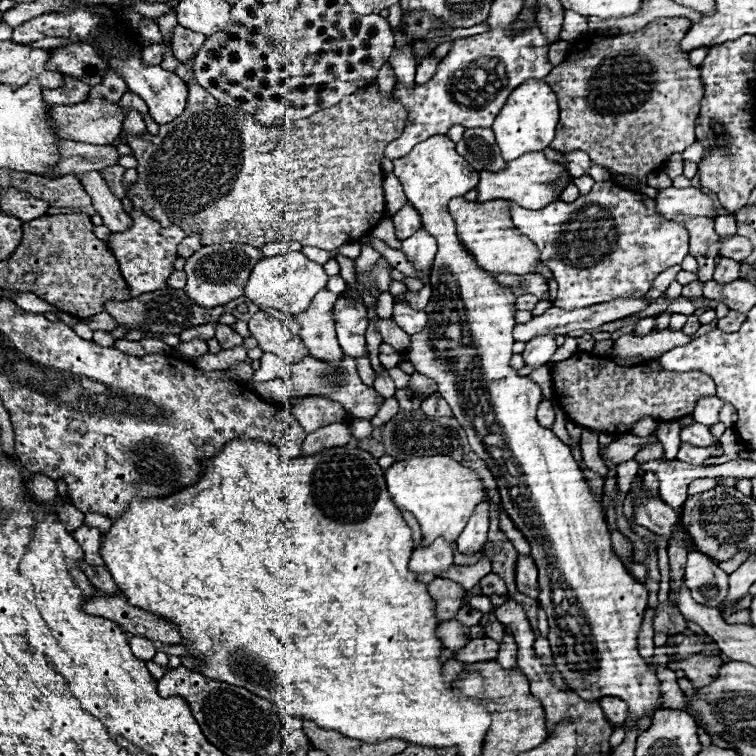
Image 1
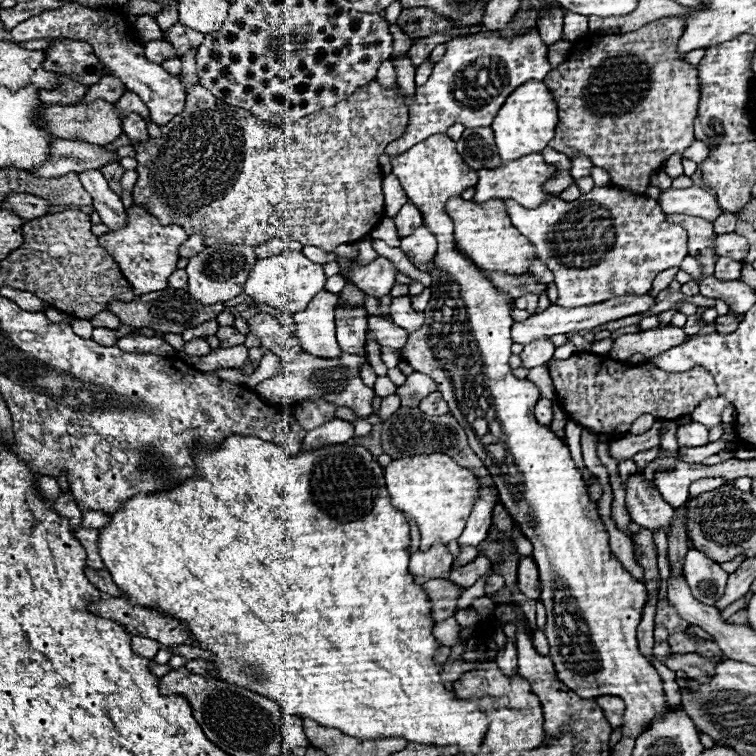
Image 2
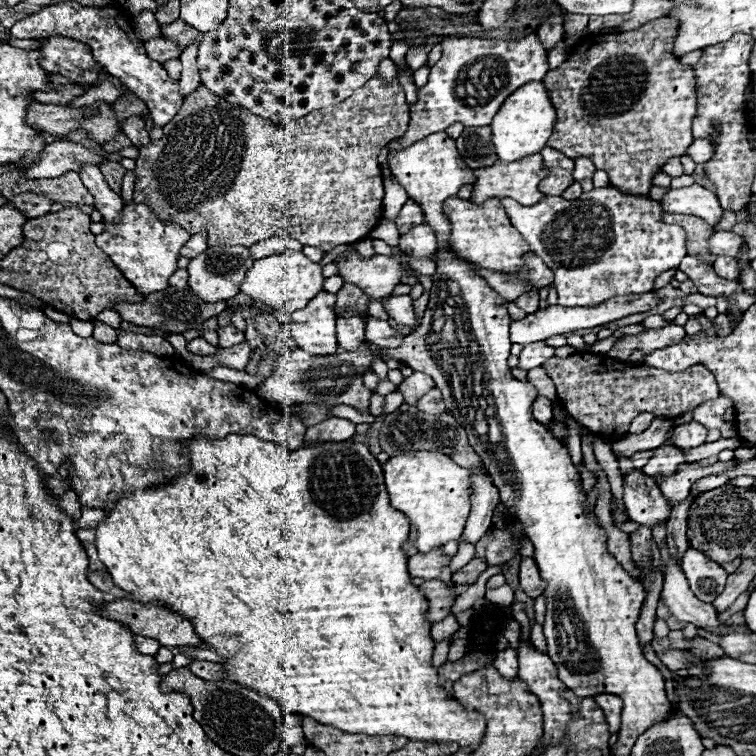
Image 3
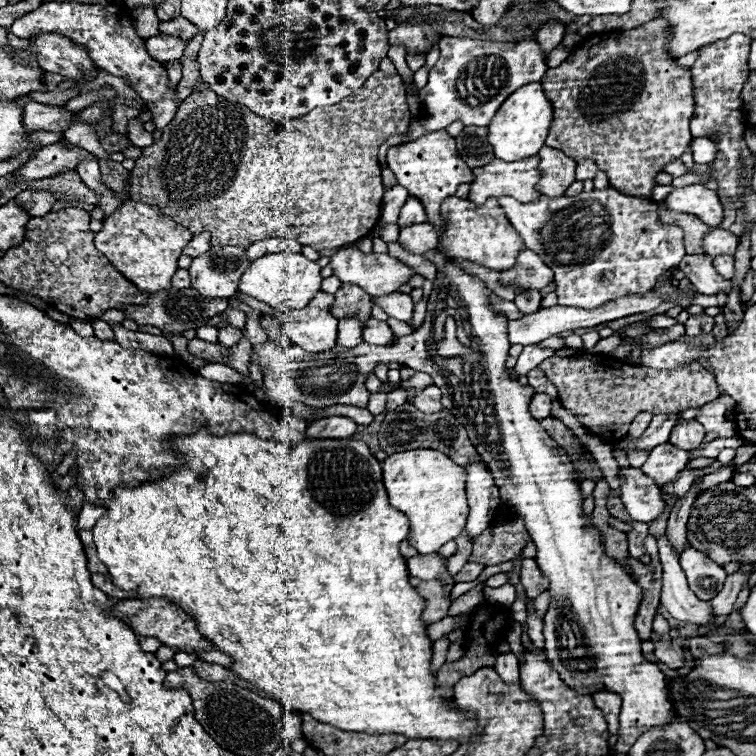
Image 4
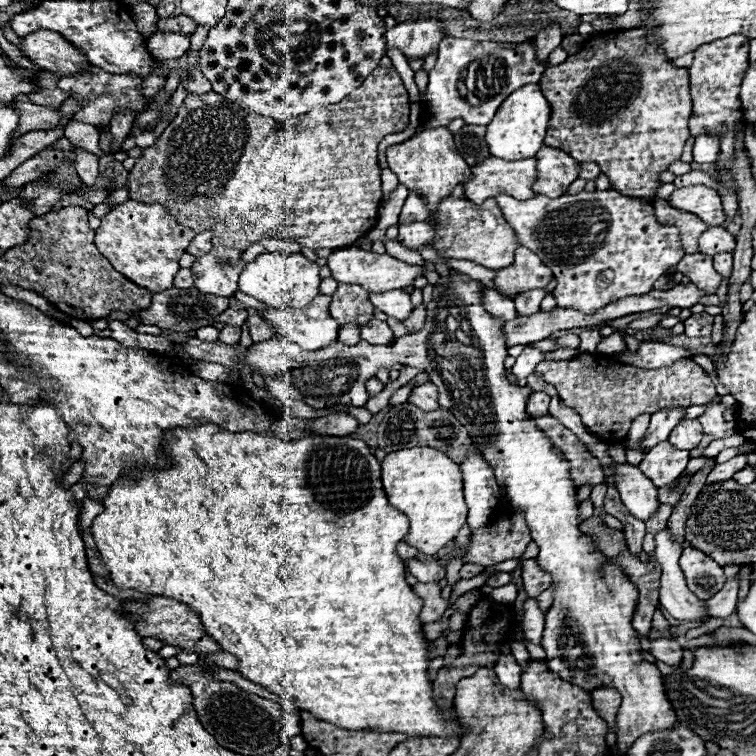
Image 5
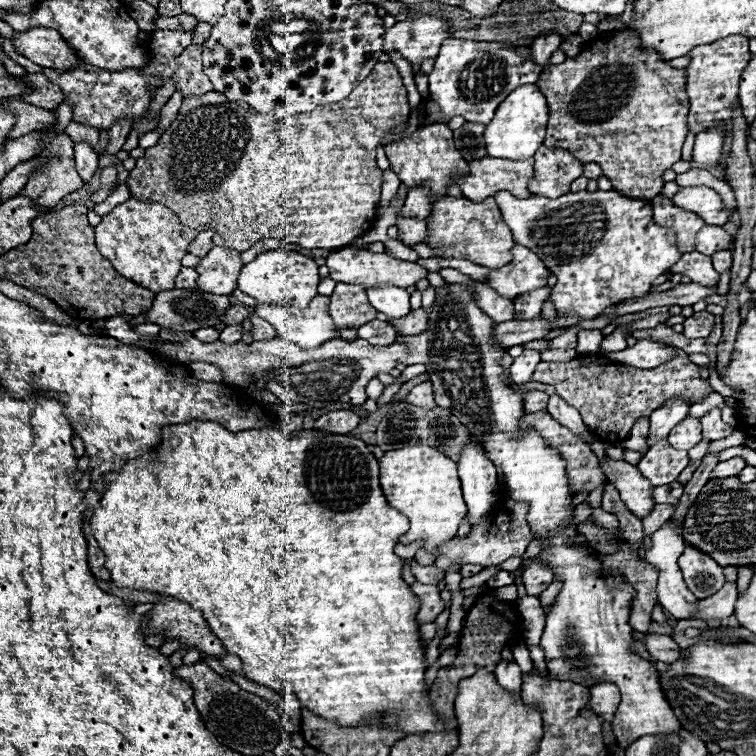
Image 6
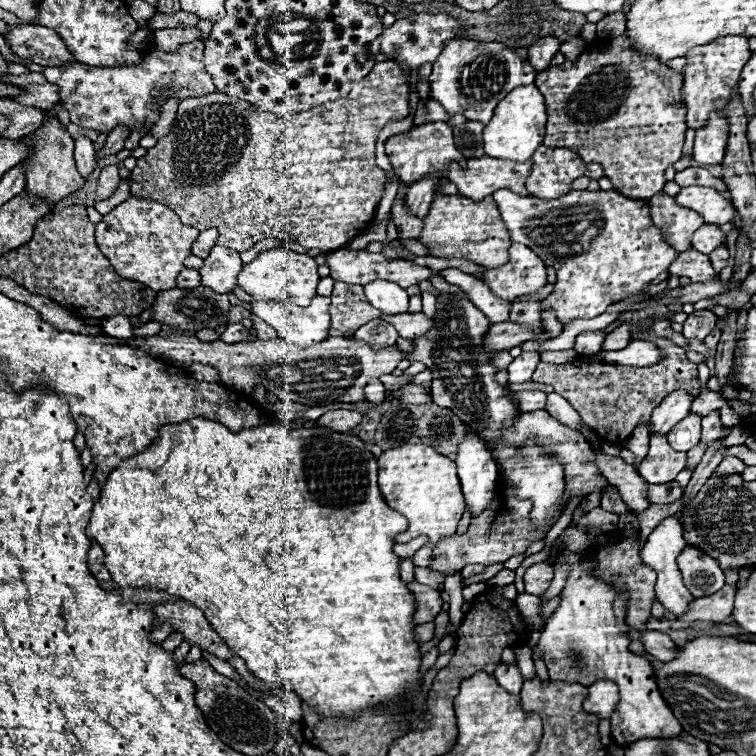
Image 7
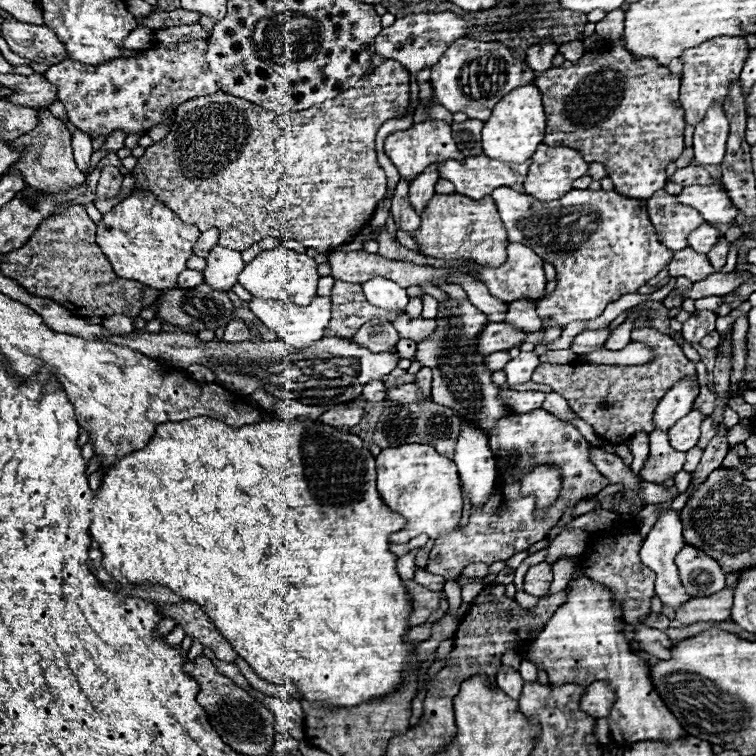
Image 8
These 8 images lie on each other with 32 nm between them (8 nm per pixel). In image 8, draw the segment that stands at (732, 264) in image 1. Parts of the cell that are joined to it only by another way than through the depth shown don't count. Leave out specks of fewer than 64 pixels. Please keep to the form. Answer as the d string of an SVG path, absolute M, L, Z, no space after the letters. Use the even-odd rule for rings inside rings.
M722 236L722 238L720 238L720 242L718 242L718 244L714 244L706 256L708 256L708 260L710 260L710 264L712 264L714 268L722 268L722 266L726 264L728 250L730 250L730 244L728 244L728 242L726 242L726 238Z

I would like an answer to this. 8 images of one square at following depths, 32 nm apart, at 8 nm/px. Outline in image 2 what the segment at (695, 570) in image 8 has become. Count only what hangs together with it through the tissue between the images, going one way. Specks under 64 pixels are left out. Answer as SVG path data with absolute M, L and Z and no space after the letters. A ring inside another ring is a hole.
M688 550L684 558L684 576L696 600L704 604L716 604L716 600L724 594L728 572L720 568L720 564L712 562L698 550Z

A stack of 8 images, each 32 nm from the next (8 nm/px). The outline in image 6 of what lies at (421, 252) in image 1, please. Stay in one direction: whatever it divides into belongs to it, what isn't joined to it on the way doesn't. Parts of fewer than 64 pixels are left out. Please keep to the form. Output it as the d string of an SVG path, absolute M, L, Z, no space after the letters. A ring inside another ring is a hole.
M400 210L396 214L396 226L398 226L398 240L402 240L404 244L422 242L426 236L426 222L416 218L406 218L402 216Z

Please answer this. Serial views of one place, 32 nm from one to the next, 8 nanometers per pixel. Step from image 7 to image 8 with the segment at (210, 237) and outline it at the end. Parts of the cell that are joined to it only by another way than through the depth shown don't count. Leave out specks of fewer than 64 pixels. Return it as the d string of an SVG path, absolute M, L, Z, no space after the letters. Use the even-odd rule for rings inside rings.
M210 228L210 230L202 232L200 238L198 238L198 242L194 244L194 254L200 256L200 258L206 258L208 252L218 244L218 234L220 234L218 228Z

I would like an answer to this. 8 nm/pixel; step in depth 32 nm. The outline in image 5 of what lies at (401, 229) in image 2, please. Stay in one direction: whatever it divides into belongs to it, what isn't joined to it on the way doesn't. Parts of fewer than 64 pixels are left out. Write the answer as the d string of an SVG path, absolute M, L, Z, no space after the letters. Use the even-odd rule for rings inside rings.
M410 192L408 198L406 198L406 204L400 212L400 220L402 222L408 222L408 220L422 222L422 220L428 220L428 216L430 216L430 210L428 210L424 196L418 194L418 192Z

